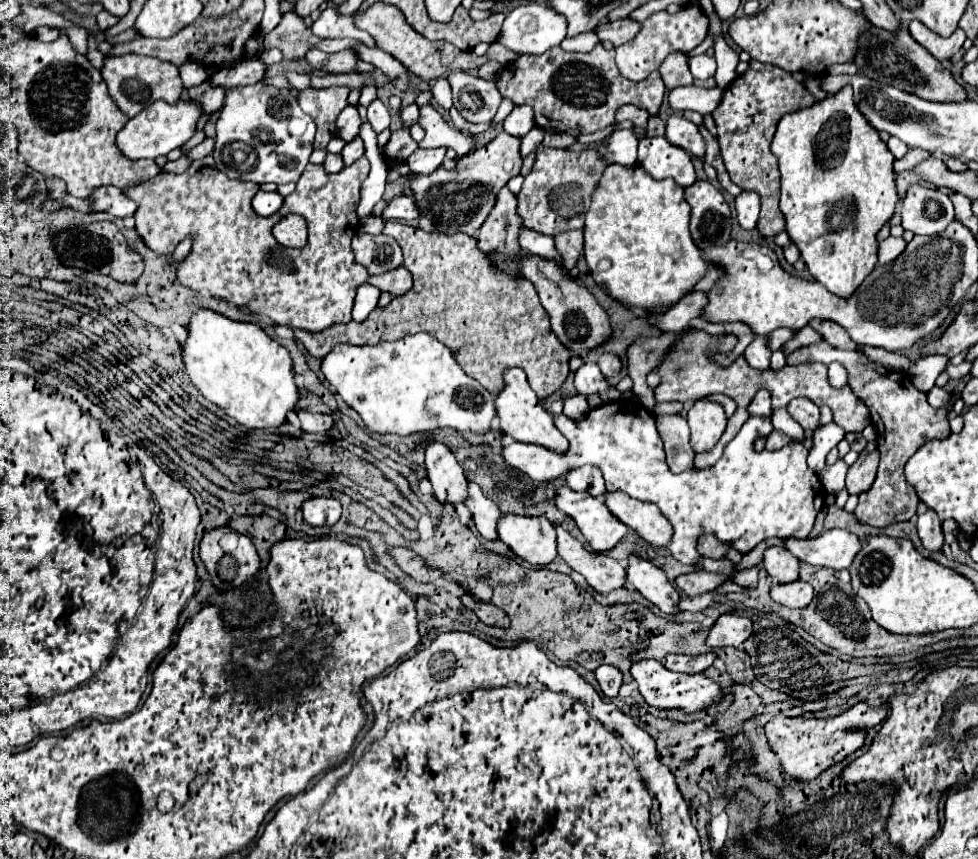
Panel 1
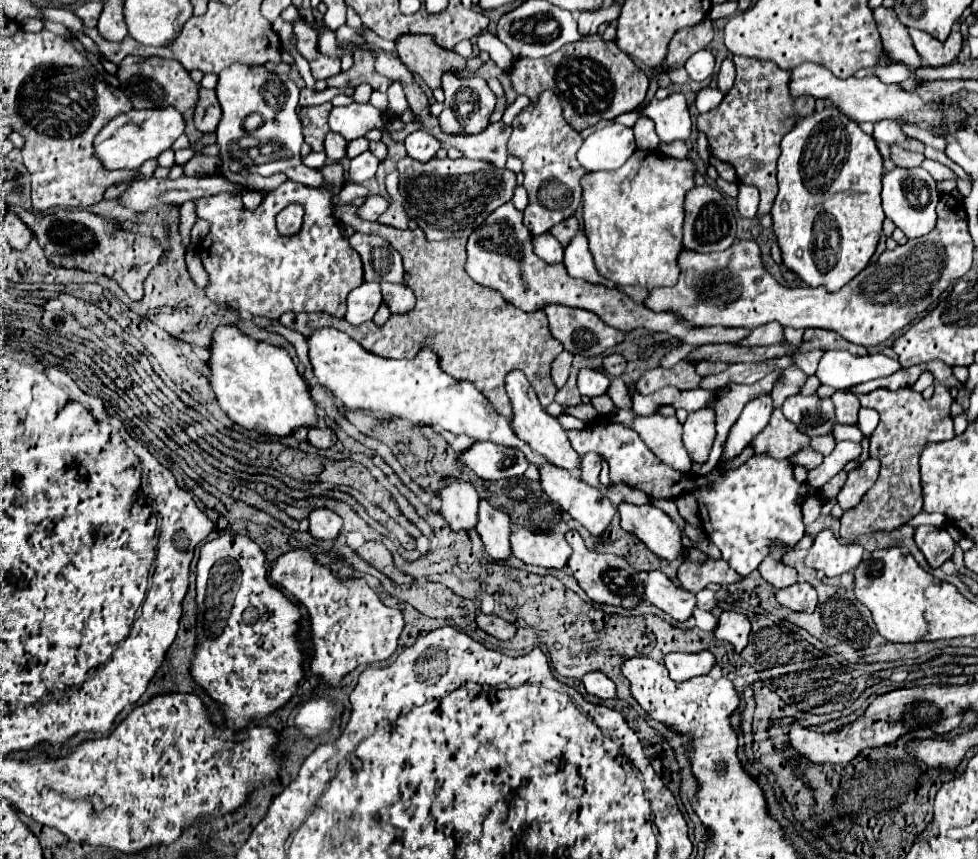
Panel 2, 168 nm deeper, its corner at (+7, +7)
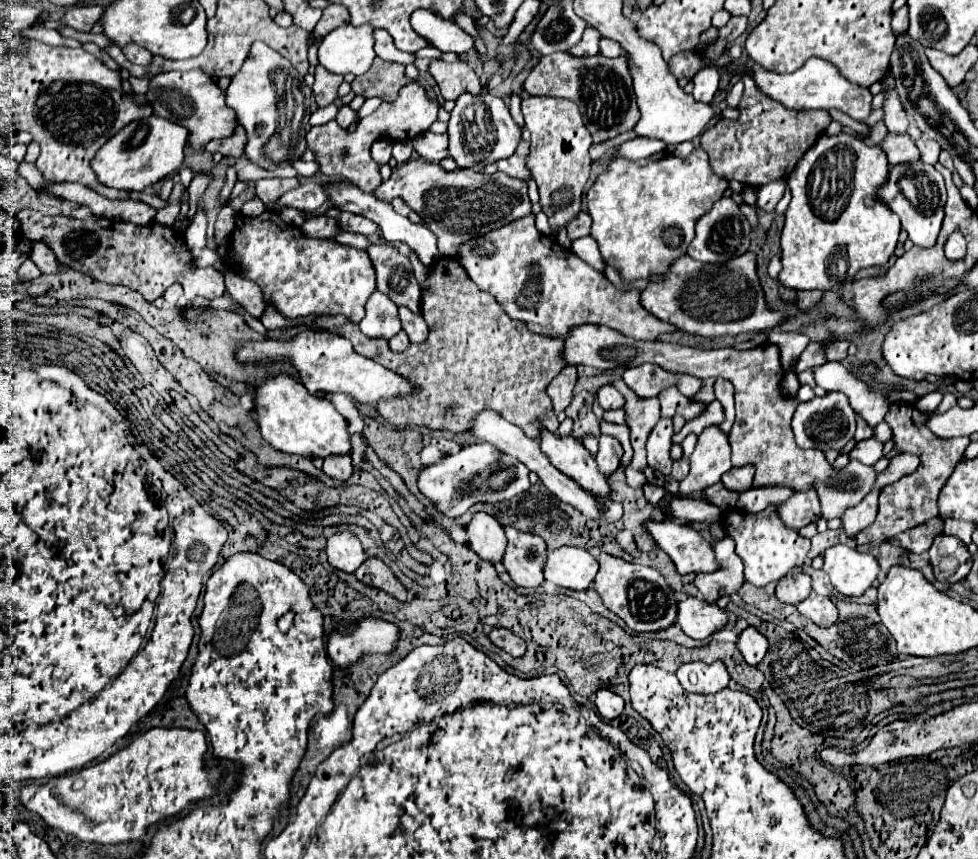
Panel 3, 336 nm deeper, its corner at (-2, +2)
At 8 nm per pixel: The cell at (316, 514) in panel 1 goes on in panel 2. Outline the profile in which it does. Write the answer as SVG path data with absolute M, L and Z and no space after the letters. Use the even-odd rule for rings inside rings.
M315 508L309 514L309 532L315 538L337 538L343 528L343 520L329 508Z

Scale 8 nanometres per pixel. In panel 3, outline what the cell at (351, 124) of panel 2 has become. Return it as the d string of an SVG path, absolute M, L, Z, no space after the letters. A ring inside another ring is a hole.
M342 105L340 111L338 111L338 117L336 117L338 125L340 125L342 129L348 129L348 125L350 125L354 119L358 119L358 113L356 113L354 109L350 109L348 105Z

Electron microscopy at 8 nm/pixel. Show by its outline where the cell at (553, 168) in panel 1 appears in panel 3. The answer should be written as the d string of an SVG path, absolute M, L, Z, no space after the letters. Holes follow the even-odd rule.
M530 97L522 99L522 115L526 129L532 135L530 149L530 171L540 191L542 211L548 215L548 221L554 229L570 223L580 211L582 191L590 177L590 155L592 135L586 129L578 107L566 99L554 97Z

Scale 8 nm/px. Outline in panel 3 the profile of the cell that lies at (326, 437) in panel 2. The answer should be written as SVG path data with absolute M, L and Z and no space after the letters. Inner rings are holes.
M342 455L342 459L326 459L324 461L324 473L336 481L348 481L352 475L352 459L350 455Z

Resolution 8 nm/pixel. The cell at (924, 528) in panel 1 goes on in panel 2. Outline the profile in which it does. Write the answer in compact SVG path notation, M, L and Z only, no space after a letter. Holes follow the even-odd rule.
M931 526L915 528L915 542L931 566L949 560L955 546L955 540L949 536L945 528L931 528Z

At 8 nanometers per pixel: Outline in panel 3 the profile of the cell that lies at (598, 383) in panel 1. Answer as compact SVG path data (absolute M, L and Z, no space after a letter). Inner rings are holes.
M604 385L598 389L598 401L602 409L622 409L626 403L622 393L612 385Z

